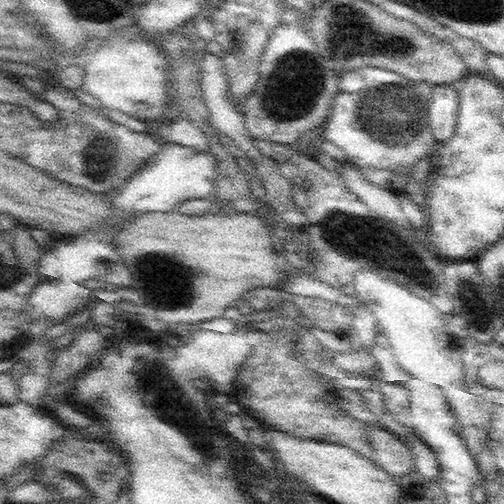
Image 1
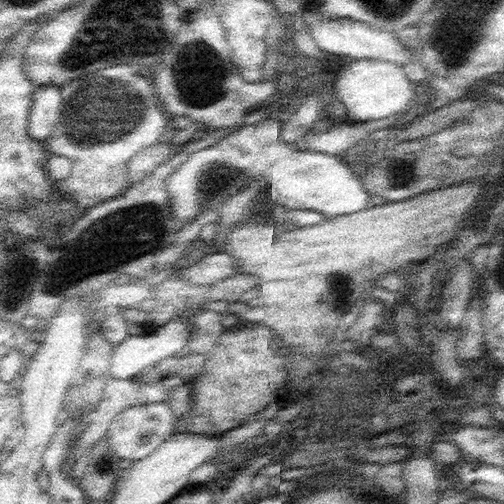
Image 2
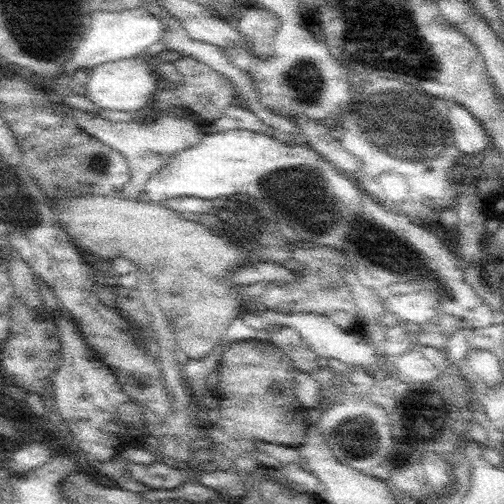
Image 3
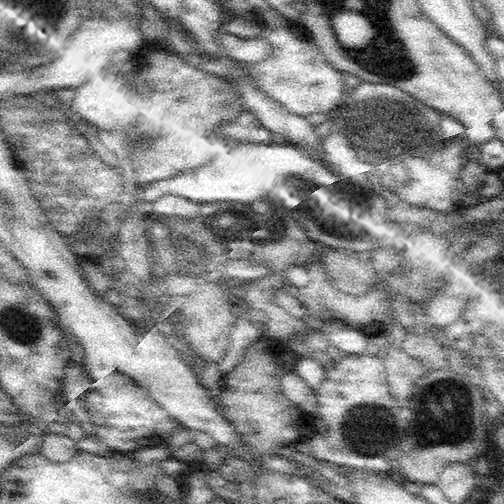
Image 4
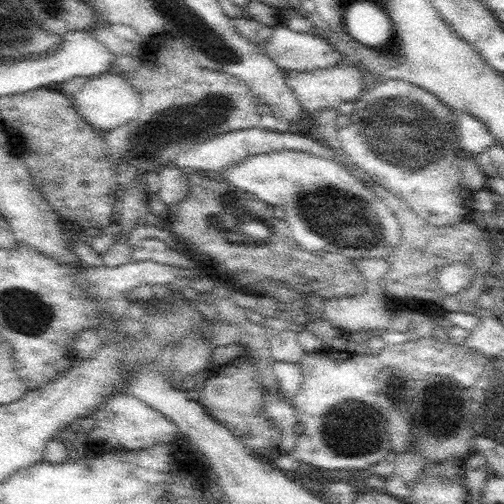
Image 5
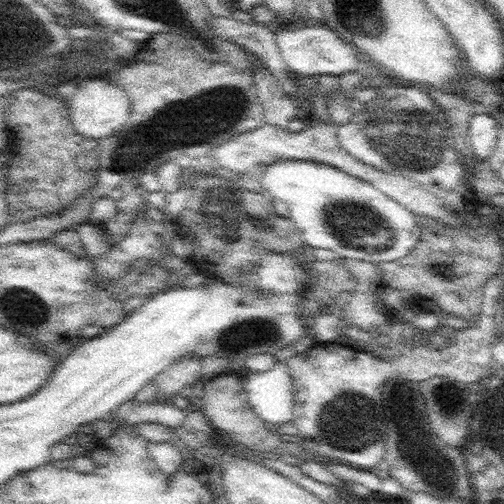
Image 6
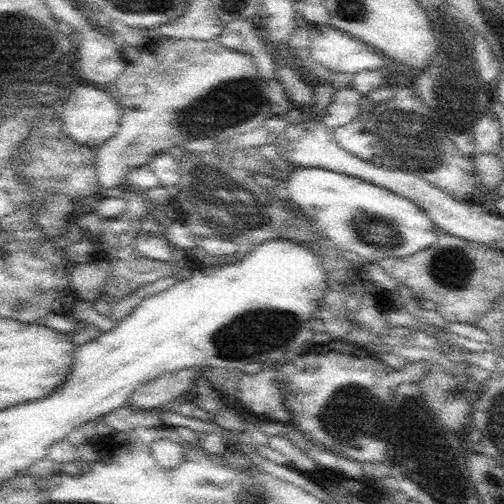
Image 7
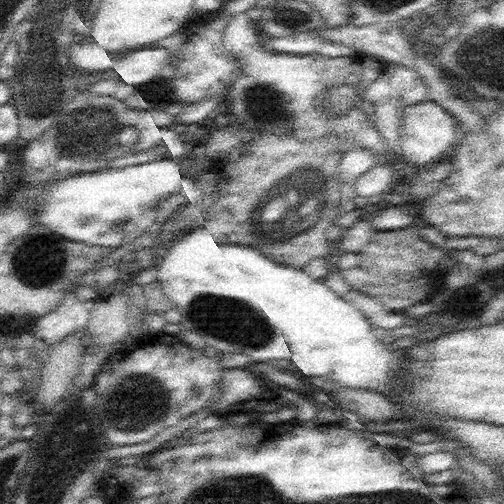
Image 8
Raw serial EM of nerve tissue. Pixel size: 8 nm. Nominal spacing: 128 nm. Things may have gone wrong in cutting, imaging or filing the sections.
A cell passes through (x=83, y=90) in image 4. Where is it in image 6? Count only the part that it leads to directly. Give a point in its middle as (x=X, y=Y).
(x=101, y=108)

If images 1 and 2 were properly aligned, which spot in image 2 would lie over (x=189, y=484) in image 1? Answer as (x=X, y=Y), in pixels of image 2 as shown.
(x=326, y=491)

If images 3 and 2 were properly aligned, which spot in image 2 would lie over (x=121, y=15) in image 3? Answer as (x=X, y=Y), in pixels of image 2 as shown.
(x=382, y=24)

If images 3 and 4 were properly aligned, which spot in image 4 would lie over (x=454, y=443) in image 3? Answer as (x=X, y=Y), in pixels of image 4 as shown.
(x=468, y=439)

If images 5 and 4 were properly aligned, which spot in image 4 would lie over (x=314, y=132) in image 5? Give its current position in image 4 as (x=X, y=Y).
(x=300, y=136)

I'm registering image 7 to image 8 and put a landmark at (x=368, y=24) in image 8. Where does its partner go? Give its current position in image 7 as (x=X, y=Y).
(x=142, y=15)

